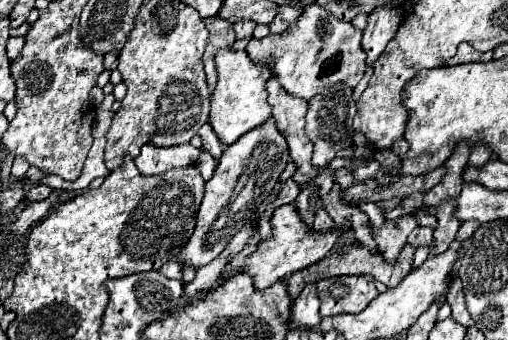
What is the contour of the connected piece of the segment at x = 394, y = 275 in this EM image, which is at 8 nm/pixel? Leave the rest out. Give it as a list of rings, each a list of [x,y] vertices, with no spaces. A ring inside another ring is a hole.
[[[353,241],[353,243],[343,243],[343,245],[337,245],[333,251],[329,251],[319,263],[313,263],[311,267],[303,269],[303,271],[295,271],[291,277],[289,277],[289,295],[291,299],[295,299],[299,295],[299,291],[303,289],[303,285],[307,283],[317,283],[321,279],[327,279],[327,277],[335,277],[335,275],[373,275],[377,281],[385,283],[387,287],[395,287],[399,285],[399,281],[411,271],[413,267],[413,253],[415,253],[415,247],[411,245],[405,245],[403,251],[399,253],[399,259],[395,263],[387,263],[387,259],[383,259],[381,253],[371,253],[365,245],[361,245],[359,241]]]

